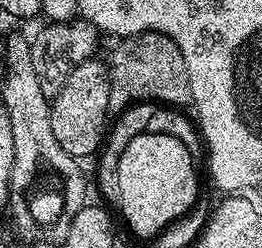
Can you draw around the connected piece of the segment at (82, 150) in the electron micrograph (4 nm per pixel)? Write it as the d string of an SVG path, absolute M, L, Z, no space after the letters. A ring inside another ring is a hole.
M97 57L83 61L77 67L70 69L70 76L63 85L58 95L51 99L49 112L51 113L51 129L55 133L55 141L67 149L67 153L78 161L85 161L88 155L96 156L103 147L103 140L107 134L108 98L111 97L111 85L109 84L109 68Z

